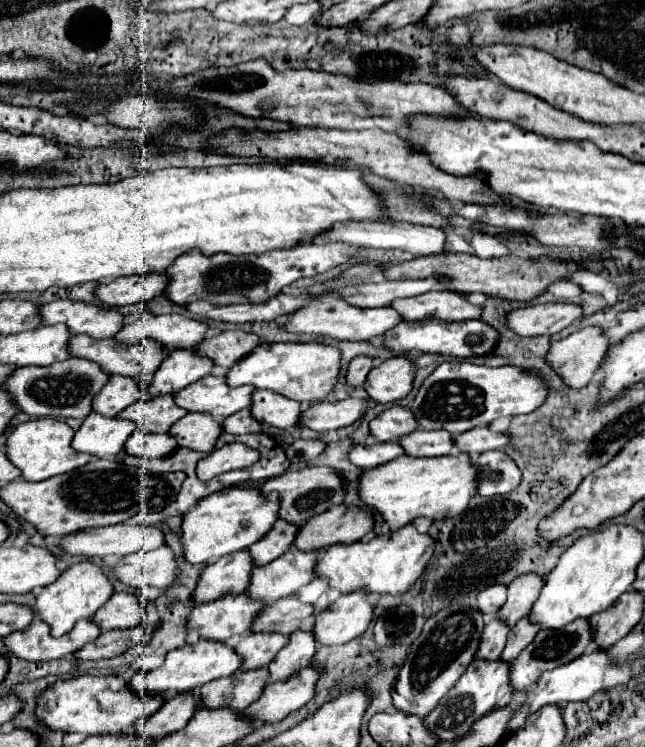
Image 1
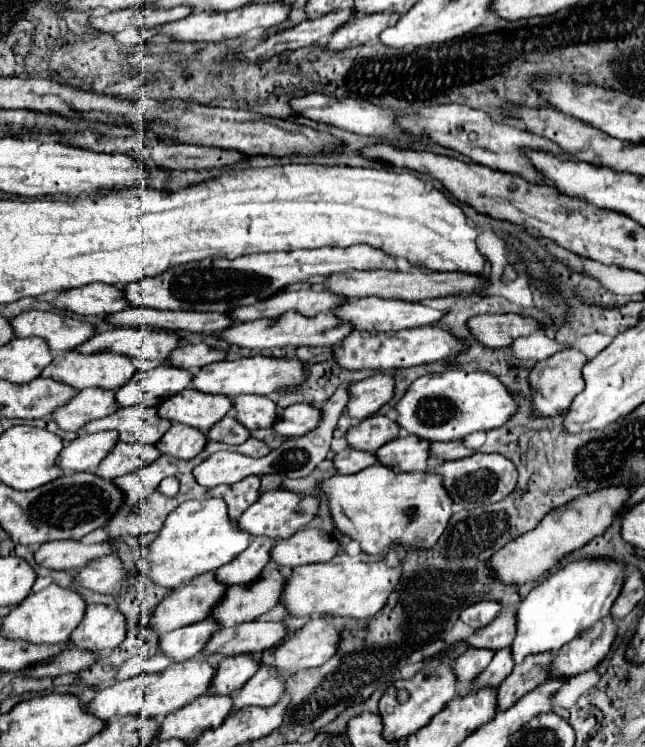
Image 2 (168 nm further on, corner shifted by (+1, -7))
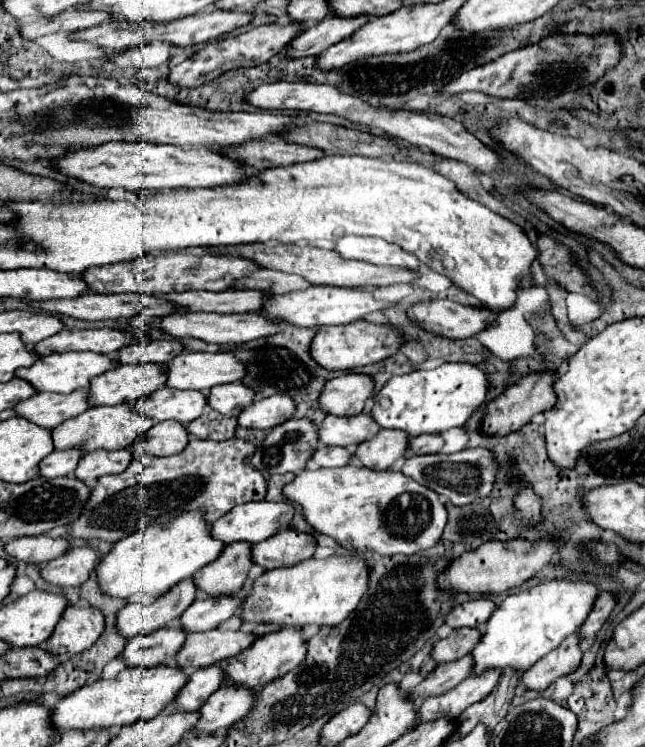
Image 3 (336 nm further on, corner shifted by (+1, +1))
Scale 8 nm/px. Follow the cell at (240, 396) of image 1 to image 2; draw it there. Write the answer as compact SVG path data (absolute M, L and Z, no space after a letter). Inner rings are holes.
M187 387L181 393L161 401L161 405L157 407L157 415L171 423L191 425L205 433L217 421L221 421L221 417L225 417L231 407L233 401L225 395L209 395Z

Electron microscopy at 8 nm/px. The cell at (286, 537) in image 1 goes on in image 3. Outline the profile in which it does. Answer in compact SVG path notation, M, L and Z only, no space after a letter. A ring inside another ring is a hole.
M237 541L227 545L221 557L205 565L205 569L201 569L193 581L199 595L231 595L243 587L251 567L251 543Z

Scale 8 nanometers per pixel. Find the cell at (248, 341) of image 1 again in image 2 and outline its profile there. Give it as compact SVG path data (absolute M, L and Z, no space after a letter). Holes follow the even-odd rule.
M197 343L197 345L179 345L177 349L173 349L173 353L167 357L167 365L173 365L173 367L179 367L179 369L187 369L187 371L195 371L203 365L209 365L213 361L221 361L225 359L225 353L211 347L211 345L205 345L205 343Z

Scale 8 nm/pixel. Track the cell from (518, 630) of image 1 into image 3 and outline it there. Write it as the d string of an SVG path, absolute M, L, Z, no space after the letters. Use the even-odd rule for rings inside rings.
M487 669L481 675L469 675L465 681L445 691L443 695L425 699L417 711L417 723L433 721L441 715L447 715L453 719L459 717L469 705L485 699L495 689L499 677L501 677L499 669Z

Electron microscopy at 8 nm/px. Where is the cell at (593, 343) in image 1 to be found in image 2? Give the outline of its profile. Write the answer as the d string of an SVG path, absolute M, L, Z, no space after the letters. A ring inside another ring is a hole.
M567 347L563 351L557 351L549 359L535 363L533 371L529 373L529 387L533 391L533 399L531 399L533 417L553 417L567 411L573 397L583 389L583 381L581 381L583 365L585 365L585 355L575 347Z

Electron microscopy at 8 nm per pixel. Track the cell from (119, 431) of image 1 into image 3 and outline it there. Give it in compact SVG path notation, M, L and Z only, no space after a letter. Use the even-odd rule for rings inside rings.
M77 445L77 449L53 451L53 453L49 453L49 457L45 457L41 461L41 473L39 475L43 475L43 477L73 475L81 457L83 457L83 447L81 445Z

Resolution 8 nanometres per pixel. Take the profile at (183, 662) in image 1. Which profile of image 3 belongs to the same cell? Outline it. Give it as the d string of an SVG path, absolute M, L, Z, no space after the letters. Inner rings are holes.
M157 665L157 667L129 667L121 671L115 679L99 679L91 685L85 685L65 699L61 699L51 709L51 721L57 729L95 729L95 727L123 727L133 721L151 719L157 713L165 711L177 697L177 691L187 683L187 673L179 667Z

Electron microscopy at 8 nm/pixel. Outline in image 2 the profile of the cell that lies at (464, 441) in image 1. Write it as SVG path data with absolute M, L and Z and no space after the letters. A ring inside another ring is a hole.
M447 441L447 443L431 443L431 455L439 457L439 459L463 459L463 457L469 457L473 455L475 451L463 447L461 441Z

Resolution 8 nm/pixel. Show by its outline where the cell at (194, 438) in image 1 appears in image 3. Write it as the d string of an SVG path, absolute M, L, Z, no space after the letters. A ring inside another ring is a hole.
M161 421L133 443L135 459L141 455L151 457L177 455L185 449L187 443L189 443L189 431L185 425L177 421Z

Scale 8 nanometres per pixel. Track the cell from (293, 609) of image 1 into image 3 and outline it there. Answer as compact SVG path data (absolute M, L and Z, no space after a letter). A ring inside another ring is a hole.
M205 631L205 633L189 633L185 645L177 655L179 667L185 671L201 669L207 665L215 665L227 657L233 657L247 649L257 635L245 631Z

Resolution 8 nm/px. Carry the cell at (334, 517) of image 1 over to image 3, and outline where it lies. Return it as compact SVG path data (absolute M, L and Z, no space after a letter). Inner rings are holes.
M285 529L257 545L253 545L253 561L265 571L277 567L291 567L299 561L313 557L317 539L313 533Z

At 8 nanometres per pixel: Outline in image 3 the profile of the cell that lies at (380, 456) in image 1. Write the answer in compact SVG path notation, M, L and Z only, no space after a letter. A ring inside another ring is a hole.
M319 445L313 461L319 467L343 467L349 465L353 459L353 451L347 447L333 447L333 445Z

